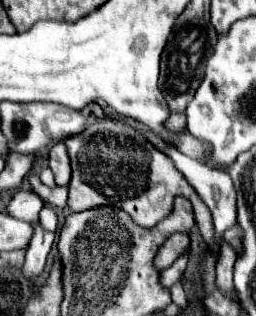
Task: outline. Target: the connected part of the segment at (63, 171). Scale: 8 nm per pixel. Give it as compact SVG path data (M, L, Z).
M63 141L51 147L49 151L49 167L55 173L55 183L57 185L67 185L71 179L71 165L69 165L69 155L67 147Z

